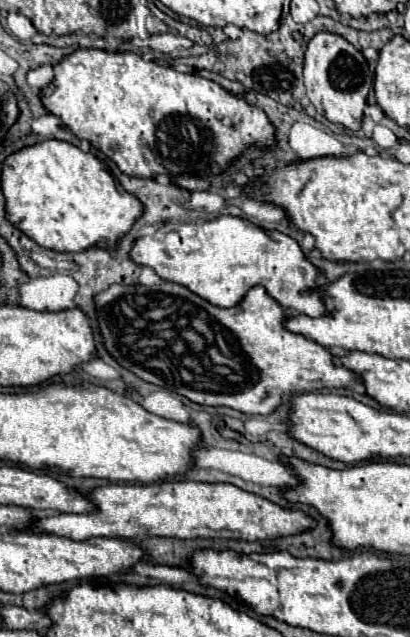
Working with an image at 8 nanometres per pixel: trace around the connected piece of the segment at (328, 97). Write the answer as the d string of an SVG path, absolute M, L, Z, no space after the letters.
M320 31L310 39L304 57L304 85L312 91L312 97L322 103L328 121L344 125L350 131L362 127L362 111L372 87L372 75L364 55L342 35Z

